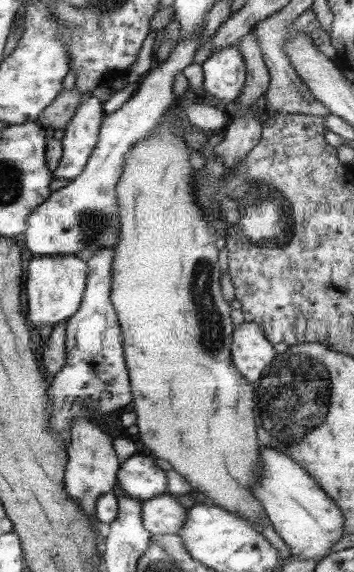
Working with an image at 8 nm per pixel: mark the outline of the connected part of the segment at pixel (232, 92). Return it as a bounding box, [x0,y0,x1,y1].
[202,43,248,109]

